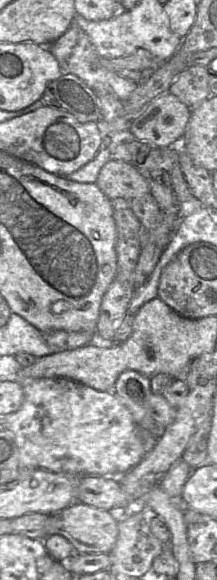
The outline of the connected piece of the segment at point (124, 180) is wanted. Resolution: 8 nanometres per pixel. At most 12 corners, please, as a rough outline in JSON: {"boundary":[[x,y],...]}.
{"boundary":[[121,160],[107,162],[95,183],[110,200],[150,193],[147,180]]}

